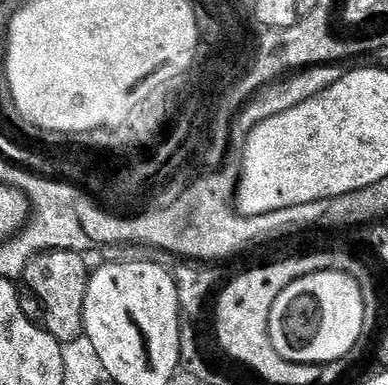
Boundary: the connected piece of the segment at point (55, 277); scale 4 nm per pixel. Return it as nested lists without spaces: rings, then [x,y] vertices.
[[[51,250],[38,254],[30,262],[19,280],[21,306],[27,315],[43,331],[62,343],[79,340],[85,332],[85,300],[90,272],[80,253],[69,250]]]

